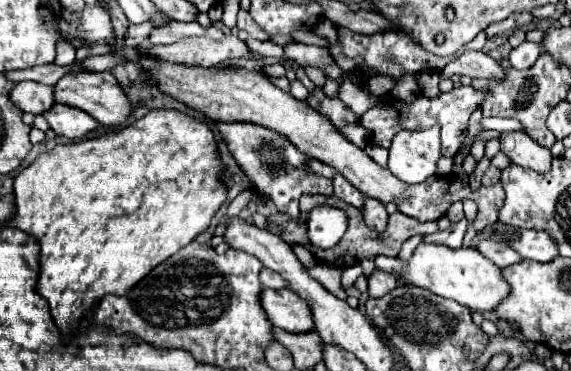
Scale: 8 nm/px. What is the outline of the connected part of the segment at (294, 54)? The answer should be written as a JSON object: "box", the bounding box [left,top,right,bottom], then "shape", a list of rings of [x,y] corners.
{"box":[285,43,339,81],"shape":[[[287,43],[285,47],[285,55],[293,61],[297,61],[297,65],[311,65],[311,67],[321,67],[323,71],[327,71],[335,81],[339,81],[337,75],[337,65],[333,63],[333,59],[329,57],[329,53],[323,47],[315,47],[315,45],[303,45],[303,43]]]}

